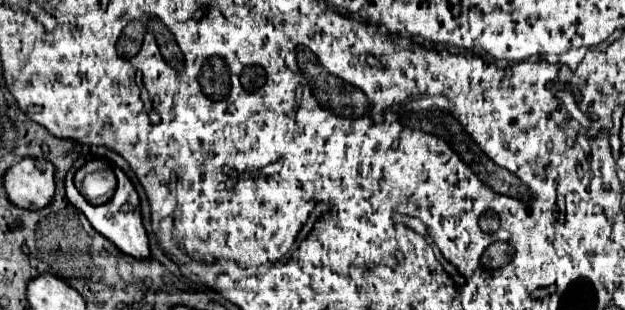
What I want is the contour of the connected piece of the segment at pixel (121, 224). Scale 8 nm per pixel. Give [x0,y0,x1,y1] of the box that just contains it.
[64,157,150,259]

